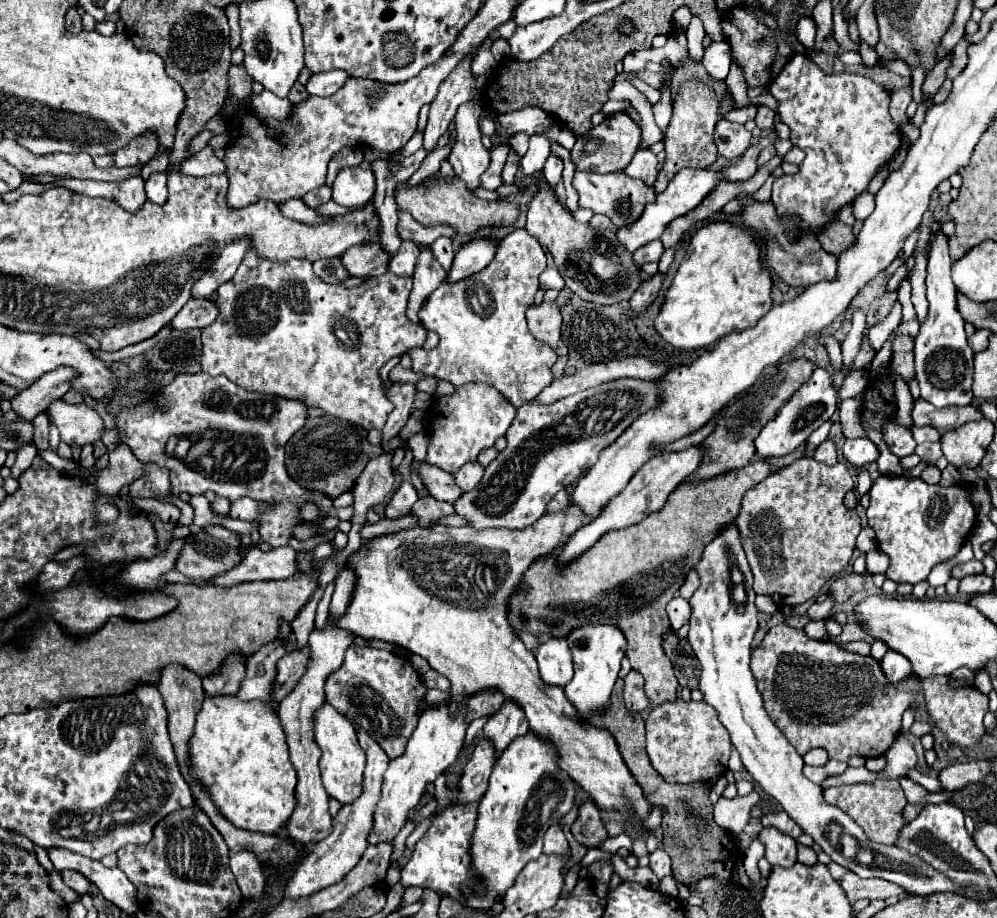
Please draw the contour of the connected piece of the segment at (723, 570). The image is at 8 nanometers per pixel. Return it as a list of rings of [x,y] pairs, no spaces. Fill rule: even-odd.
[[[726,524],[712,542],[708,542],[704,546],[704,552],[702,552],[702,558],[700,562],[696,564],[696,572],[700,576],[700,588],[694,592],[694,596],[690,598],[690,606],[692,606],[692,616],[690,616],[690,632],[688,632],[688,640],[702,664],[702,674],[700,674],[700,690],[704,694],[704,702],[708,702],[710,706],[714,706],[718,710],[718,716],[720,716],[720,722],[728,728],[730,732],[730,738],[732,738],[732,744],[734,748],[738,750],[740,758],[742,758],[742,764],[744,768],[750,772],[750,776],[754,778],[754,782],[760,784],[760,788],[770,796],[774,798],[778,804],[782,804],[782,808],[788,812],[790,818],[794,818],[802,830],[806,834],[810,834],[814,838],[814,842],[818,842],[822,846],[822,850],[834,860],[838,862],[840,866],[846,866],[850,868],[852,872],[856,872],[860,878],[870,878],[870,876],[878,876],[878,878],[884,878],[884,880],[890,880],[890,882],[896,882],[900,884],[906,892],[910,894],[918,894],[918,896],[926,896],[926,894],[936,894],[936,892],[956,892],[956,894],[964,894],[964,896],[970,896],[970,898],[980,898],[972,892],[968,892],[966,888],[956,888],[944,874],[940,872],[934,872],[934,868],[928,868],[928,864],[924,864],[922,860],[916,860],[916,856],[908,854],[908,852],[900,852],[900,848],[896,846],[886,846],[886,844],[878,844],[878,842],[872,842],[864,836],[864,832],[858,828],[858,824],[848,816],[844,814],[840,808],[828,804],[822,796],[822,786],[818,784],[812,784],[808,782],[808,778],[802,774],[802,768],[804,768],[804,762],[802,762],[802,756],[792,748],[792,744],[784,738],[784,734],[778,732],[776,724],[768,718],[766,714],[766,708],[762,704],[762,696],[756,688],[756,678],[750,670],[750,646],[752,646],[752,638],[754,638],[754,632],[758,628],[758,618],[756,618],[756,606],[754,606],[754,590],[752,590],[752,572],[750,572],[750,566],[748,566],[748,560],[746,560],[746,554],[744,554],[744,548],[742,548],[742,542],[740,542],[740,532],[736,528],[736,524]],[[732,564],[738,564],[740,566],[740,572],[744,574],[744,586],[746,586],[746,600],[744,604],[734,604],[732,598],[730,598],[730,568]],[[840,834],[850,834],[858,840],[860,846],[868,846],[872,852],[878,852],[884,856],[884,862],[888,864],[888,868],[884,866],[862,866],[858,864],[856,860],[852,858],[846,858],[842,854],[842,846],[840,846],[840,840],[838,836]]]

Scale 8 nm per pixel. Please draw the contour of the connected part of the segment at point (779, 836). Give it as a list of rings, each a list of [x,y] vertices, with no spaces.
[[[774,826],[760,832],[760,842],[766,846],[766,860],[772,866],[792,866],[796,862],[796,840]]]

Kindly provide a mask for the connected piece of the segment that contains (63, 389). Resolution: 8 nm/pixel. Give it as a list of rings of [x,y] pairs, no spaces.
[[[60,366],[56,370],[50,370],[42,374],[40,380],[36,380],[36,384],[28,386],[10,400],[12,410],[18,414],[18,418],[32,420],[36,414],[44,412],[52,400],[62,398],[70,390],[72,380],[76,378],[78,374],[70,366]]]

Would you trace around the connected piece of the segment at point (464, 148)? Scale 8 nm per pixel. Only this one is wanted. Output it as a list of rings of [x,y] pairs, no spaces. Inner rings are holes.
[[[464,102],[458,108],[454,116],[456,142],[448,158],[454,168],[454,174],[466,182],[468,190],[480,186],[480,174],[490,164],[490,154],[482,144],[478,118],[480,110],[474,106],[474,102]]]

